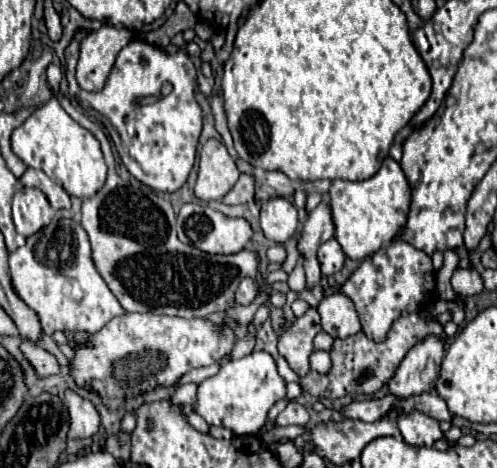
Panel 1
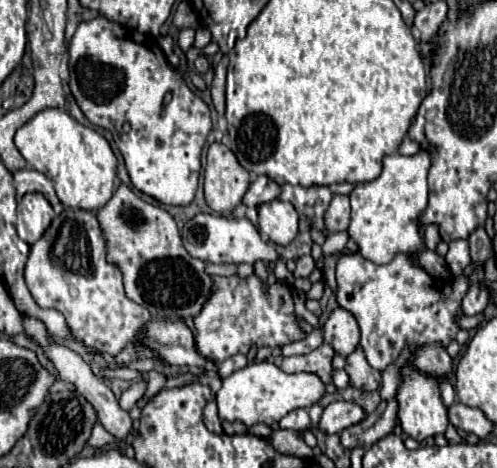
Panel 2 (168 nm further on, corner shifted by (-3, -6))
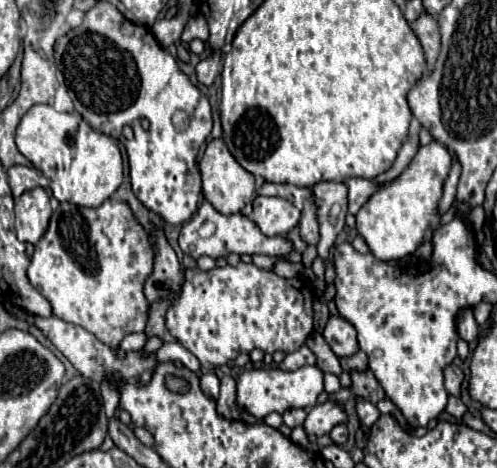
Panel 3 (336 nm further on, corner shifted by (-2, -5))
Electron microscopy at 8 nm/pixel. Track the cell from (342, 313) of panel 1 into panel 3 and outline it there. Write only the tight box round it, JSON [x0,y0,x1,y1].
[323,317,359,357]

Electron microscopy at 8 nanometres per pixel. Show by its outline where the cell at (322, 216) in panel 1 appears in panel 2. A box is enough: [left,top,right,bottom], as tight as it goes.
[324,196,350,234]

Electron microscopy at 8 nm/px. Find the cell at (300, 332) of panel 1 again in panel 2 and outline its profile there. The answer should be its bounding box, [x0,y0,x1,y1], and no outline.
[280,342,334,384]

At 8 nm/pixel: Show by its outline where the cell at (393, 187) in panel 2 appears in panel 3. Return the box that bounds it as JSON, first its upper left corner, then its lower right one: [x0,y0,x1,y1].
[357,143,451,261]

